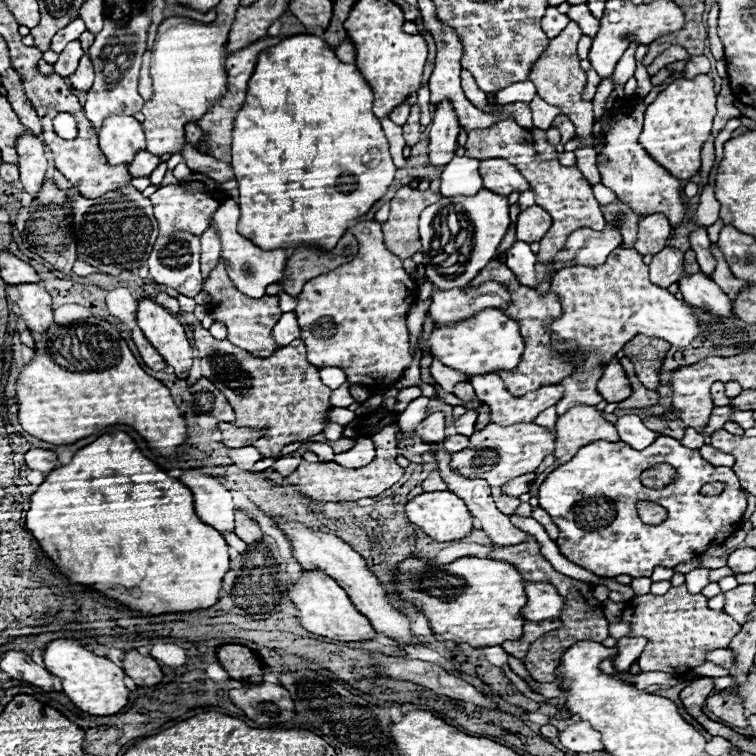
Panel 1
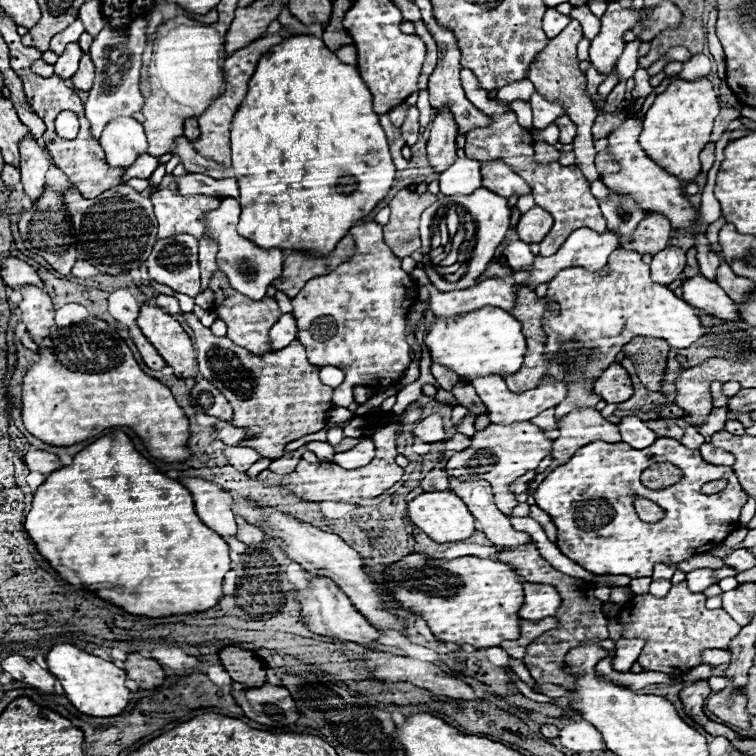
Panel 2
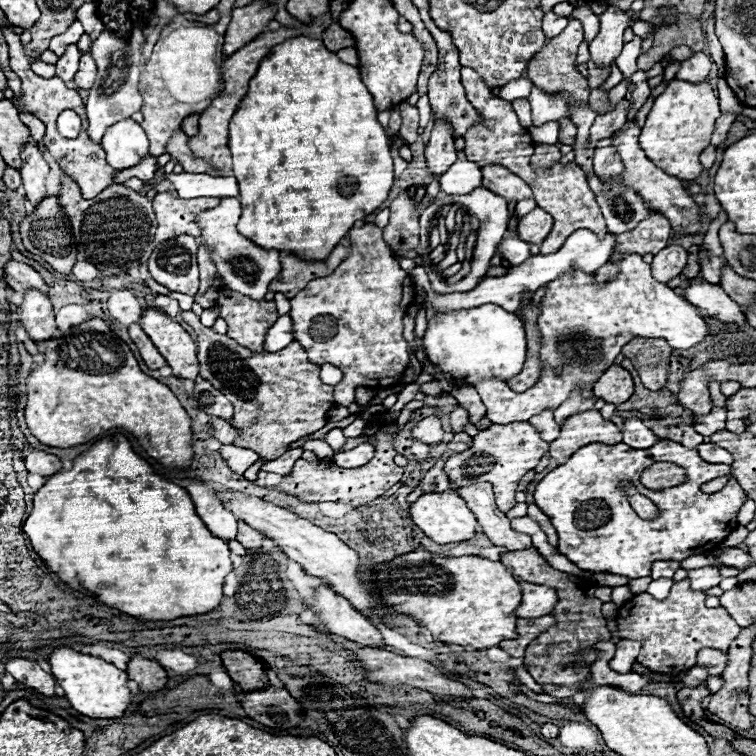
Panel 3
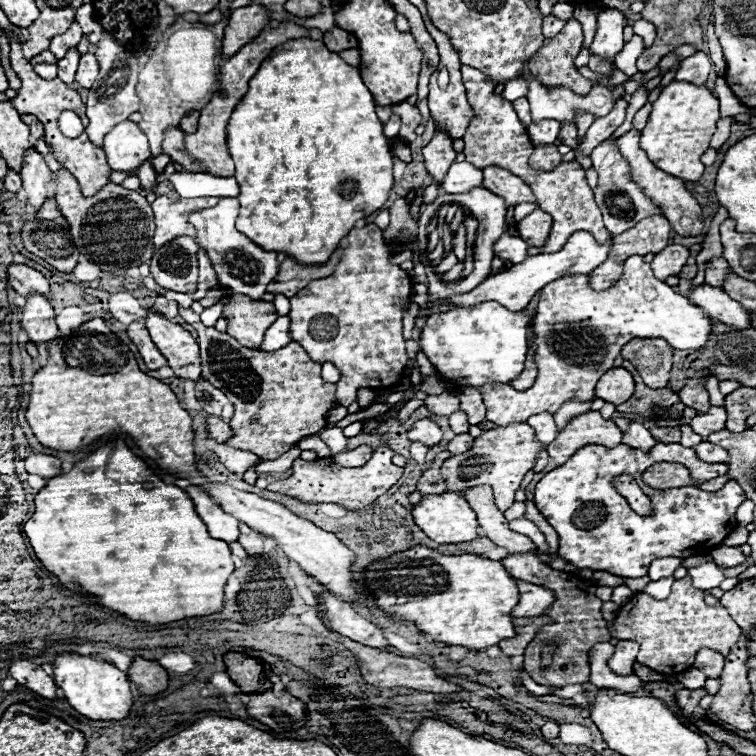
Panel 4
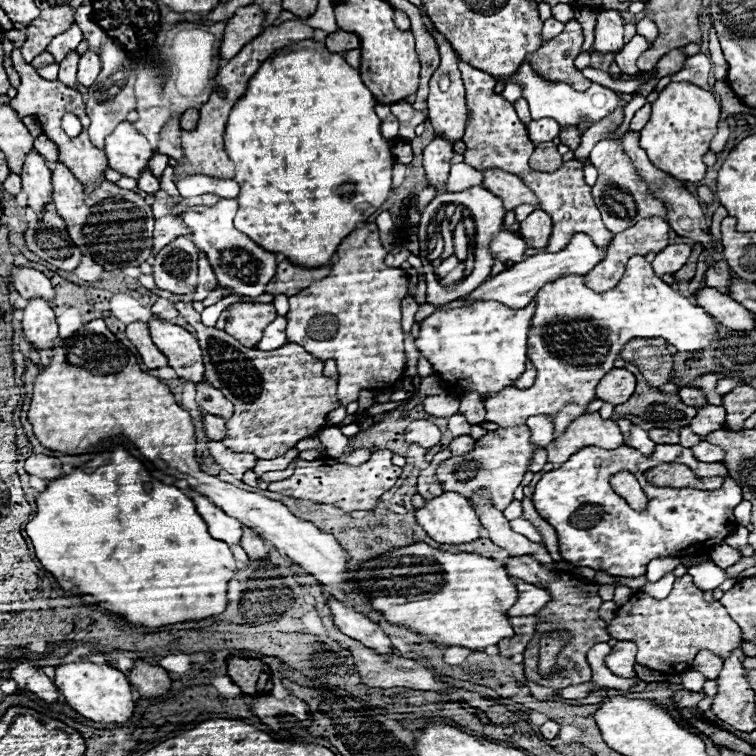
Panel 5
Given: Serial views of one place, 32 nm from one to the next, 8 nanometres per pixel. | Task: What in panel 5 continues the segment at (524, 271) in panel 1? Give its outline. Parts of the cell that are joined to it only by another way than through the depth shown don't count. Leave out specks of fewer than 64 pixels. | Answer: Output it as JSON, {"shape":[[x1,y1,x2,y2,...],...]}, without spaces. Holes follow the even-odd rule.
{"shape":[[502,230,490,242,490,254,494,260,500,260,500,262,504,262,504,260,520,262,524,250,526,250,526,242,518,234,512,234,506,230]]}

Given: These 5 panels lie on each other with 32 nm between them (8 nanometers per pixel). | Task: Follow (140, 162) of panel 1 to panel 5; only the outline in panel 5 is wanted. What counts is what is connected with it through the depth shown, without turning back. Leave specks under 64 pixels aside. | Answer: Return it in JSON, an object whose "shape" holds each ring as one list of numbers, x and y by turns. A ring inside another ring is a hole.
{"shape":[[146,168,144,172,142,172,142,176,140,176,140,180,138,180,138,188,140,190,144,190,148,196,156,196,156,192,158,192,158,178,154,178,152,174,150,174,150,170]]}

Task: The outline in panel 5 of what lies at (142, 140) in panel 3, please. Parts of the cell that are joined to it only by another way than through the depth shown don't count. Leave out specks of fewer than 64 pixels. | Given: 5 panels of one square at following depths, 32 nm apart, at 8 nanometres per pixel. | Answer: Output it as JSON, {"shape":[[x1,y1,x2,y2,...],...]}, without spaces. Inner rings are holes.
{"shape":[[130,122,118,124,118,128,106,138,104,152,108,156,110,168,134,180,138,180,142,168,148,166,148,160,154,154,150,142,138,134]]}

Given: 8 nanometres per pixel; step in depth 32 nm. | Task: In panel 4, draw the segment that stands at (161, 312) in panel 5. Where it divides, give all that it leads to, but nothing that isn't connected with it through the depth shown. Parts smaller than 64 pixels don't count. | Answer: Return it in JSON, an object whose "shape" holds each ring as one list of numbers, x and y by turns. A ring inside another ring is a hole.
{"shape":[[158,296,158,298,156,298,156,304,154,304,150,310,162,312,162,316,170,316,170,318,178,316,178,304,176,304,174,300,166,300,164,296]]}

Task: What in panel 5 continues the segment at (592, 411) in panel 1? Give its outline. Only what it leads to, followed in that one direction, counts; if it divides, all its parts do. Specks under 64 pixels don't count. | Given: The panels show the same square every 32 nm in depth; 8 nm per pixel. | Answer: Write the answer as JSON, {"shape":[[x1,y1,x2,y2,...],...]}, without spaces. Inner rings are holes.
{"shape":[[598,412,590,416,580,416,574,420,568,430,554,442,546,446,548,460,554,464,564,464,574,452,586,448,586,446,598,446,598,448,618,448,622,446,622,432,614,420,602,420]]}

